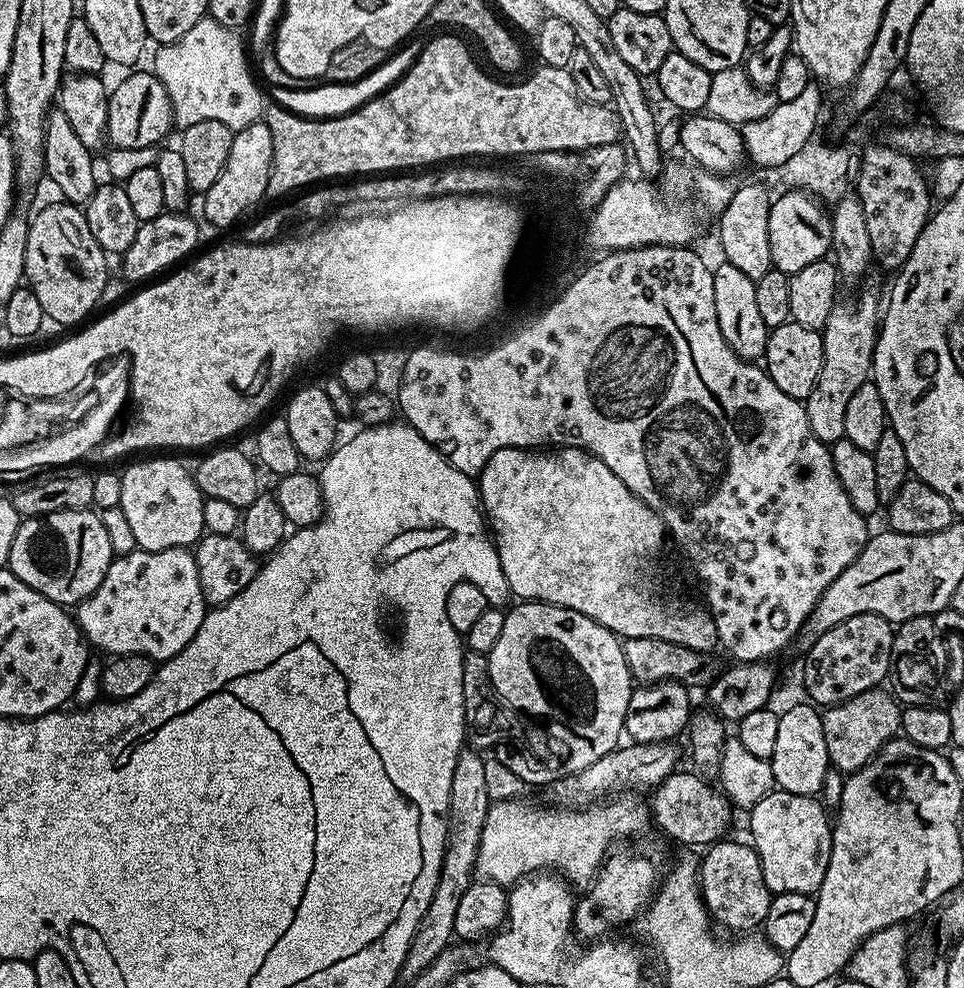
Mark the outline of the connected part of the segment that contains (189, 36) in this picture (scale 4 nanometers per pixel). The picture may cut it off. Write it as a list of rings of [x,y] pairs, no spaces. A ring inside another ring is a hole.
[[[205,18],[190,26],[190,30],[186,30],[186,34],[182,34],[182,38],[178,38],[173,44],[165,44],[155,49],[156,57],[153,58],[150,68],[162,82],[162,86],[166,86],[172,102],[172,115],[181,129],[194,126],[194,122],[199,120],[213,120],[235,130],[255,124],[263,117],[266,96],[264,100],[251,70],[248,69],[248,60],[244,57],[244,44],[240,41],[240,36],[237,29],[218,26],[218,22]]]

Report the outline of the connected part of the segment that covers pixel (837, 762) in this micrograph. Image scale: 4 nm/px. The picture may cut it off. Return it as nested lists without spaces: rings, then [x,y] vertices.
[[[883,687],[871,688],[862,694],[854,694],[854,698],[846,702],[823,709],[822,734],[826,734],[828,762],[843,774],[854,773],[866,766],[882,750],[882,746],[897,739],[901,731],[902,705],[891,691],[884,691]]]

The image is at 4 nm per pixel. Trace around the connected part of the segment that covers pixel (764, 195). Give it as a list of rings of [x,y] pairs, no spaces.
[[[744,184],[735,189],[730,202],[719,213],[720,248],[724,251],[723,259],[742,270],[746,278],[756,281],[762,278],[772,267],[770,258],[770,210],[773,197],[760,184]]]

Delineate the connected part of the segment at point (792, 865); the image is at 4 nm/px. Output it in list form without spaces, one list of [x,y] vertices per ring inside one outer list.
[[[773,790],[766,798],[754,805],[747,813],[748,828],[752,831],[750,843],[755,848],[762,862],[762,878],[766,878],[766,886],[772,893],[806,894],[812,896],[822,886],[822,878],[826,878],[826,866],[830,862],[832,849],[832,825],[830,812],[816,796],[803,796]]]

